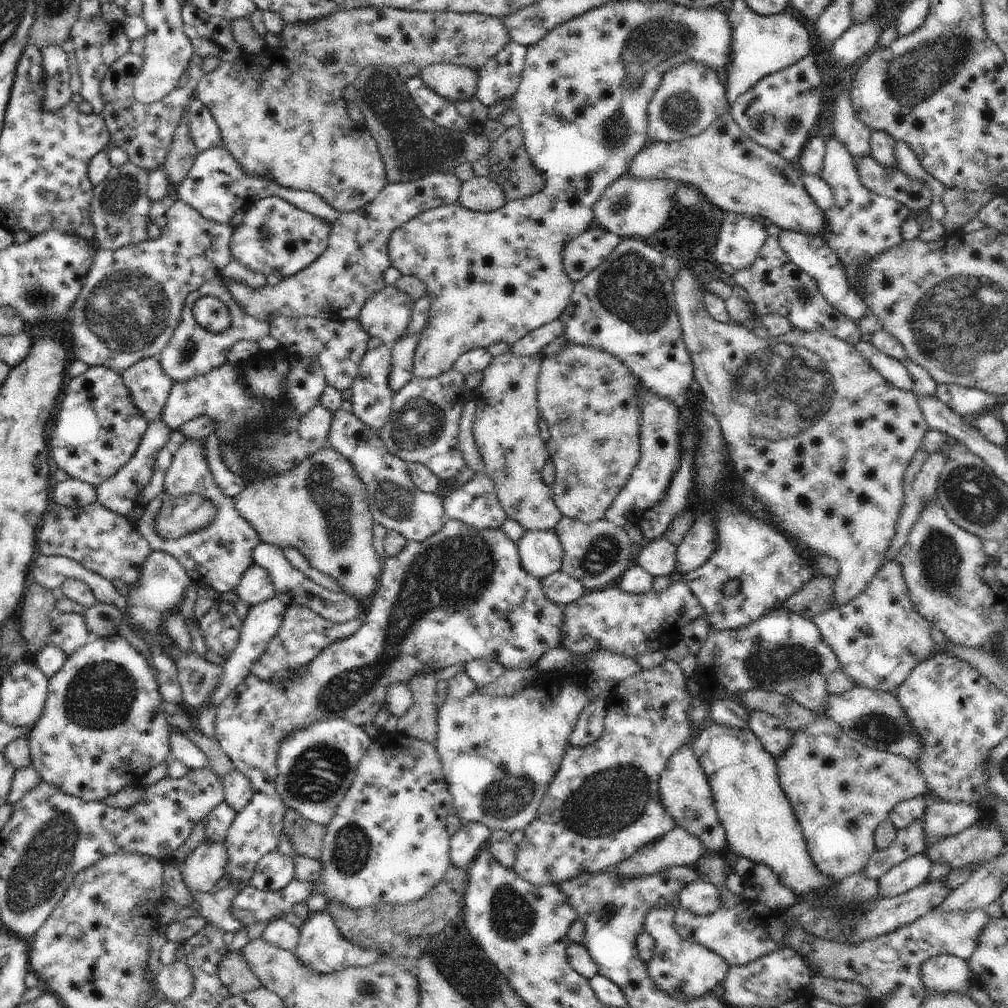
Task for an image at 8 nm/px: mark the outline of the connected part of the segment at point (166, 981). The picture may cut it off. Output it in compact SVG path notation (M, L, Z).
M182 959L164 966L154 980L160 993L176 1004L190 997L193 992L195 977L188 964Z

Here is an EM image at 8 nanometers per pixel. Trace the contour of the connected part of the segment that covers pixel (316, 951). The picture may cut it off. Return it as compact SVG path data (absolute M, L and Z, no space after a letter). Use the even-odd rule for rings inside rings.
M327 912L308 914L304 924L299 928L299 944L295 956L311 970L318 973L332 973L345 970L350 966L366 967L381 958L378 949L360 947L344 937L335 926L333 917Z

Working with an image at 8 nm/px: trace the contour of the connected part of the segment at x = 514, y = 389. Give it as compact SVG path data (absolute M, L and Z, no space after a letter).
M507 354L494 357L492 363L484 371L482 386L473 395L476 397L477 410L472 430L476 445L485 465L485 474L492 478L501 508L510 519L518 522L525 531L554 529L563 518L556 507L548 485L541 478L542 468L551 461L545 438L539 432L540 418L537 402L537 379L543 362L543 355L531 356Z

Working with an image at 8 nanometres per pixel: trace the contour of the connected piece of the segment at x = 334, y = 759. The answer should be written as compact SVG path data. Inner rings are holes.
M340 718L320 720L288 734L282 740L278 750L278 777L275 781L276 791L284 805L287 809L297 811L303 818L311 822L327 826L352 786L360 760L366 755L366 750L369 750L372 744L373 739L369 738L362 727L354 725L350 720Z

